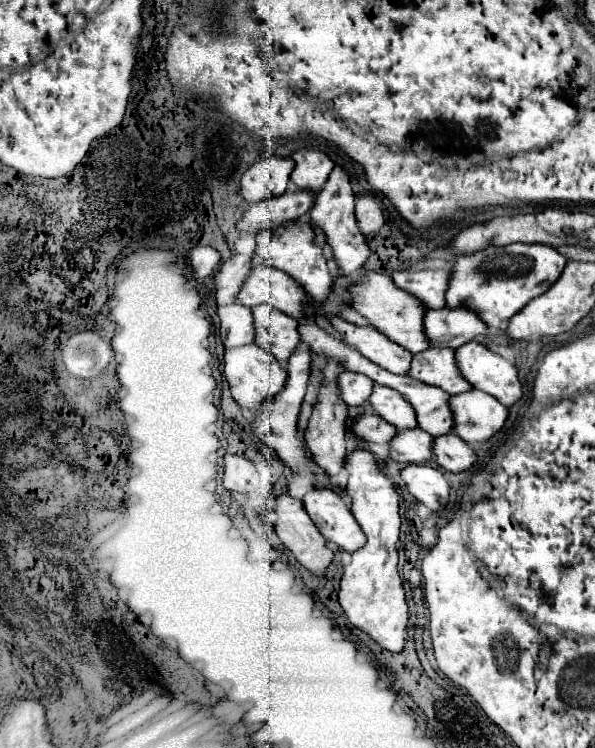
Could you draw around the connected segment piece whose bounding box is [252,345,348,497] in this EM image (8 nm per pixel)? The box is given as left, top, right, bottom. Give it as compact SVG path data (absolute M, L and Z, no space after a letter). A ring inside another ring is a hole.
M304 345L300 347L288 361L288 381L286 381L286 387L284 391L274 397L272 401L266 401L258 413L258 417L254 419L252 427L256 431L256 435L268 443L276 453L278 457L292 469L294 475L308 475L316 481L318 487L324 487L324 489L332 489L336 491L338 495L348 495L344 487L336 485L332 477L328 477L328 473L324 473L320 469L320 465L316 465L312 461L312 457L308 457L308 447L304 445L304 431L298 427L298 415L302 411L302 403L304 403L304 395L306 395L306 385L308 385L308 379L310 379L310 365L312 365L312 357L310 357L310 349Z

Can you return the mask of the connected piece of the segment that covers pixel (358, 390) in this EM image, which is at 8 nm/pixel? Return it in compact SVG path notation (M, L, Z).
M344 369L338 375L338 385L342 391L342 399L348 405L364 405L372 395L374 387L374 383L368 381L368 377L364 377L362 373L348 373L348 369Z

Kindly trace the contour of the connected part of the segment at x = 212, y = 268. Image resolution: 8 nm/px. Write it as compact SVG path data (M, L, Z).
M194 247L188 253L188 261L196 279L204 281L216 275L216 269L220 265L220 253L212 247Z

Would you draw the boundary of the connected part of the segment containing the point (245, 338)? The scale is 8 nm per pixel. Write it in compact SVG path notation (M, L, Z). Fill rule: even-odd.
M224 305L218 307L220 317L220 331L226 331L222 341L226 349L234 349L240 345L254 343L254 329L252 329L252 311L246 305Z

